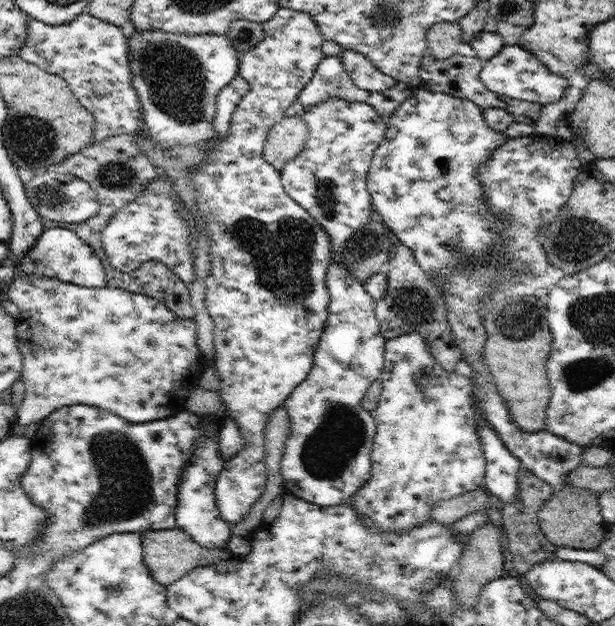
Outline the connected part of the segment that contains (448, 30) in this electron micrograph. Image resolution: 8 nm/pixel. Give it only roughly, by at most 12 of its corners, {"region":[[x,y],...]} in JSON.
{"region":[[458,22],[432,25],[427,52],[447,59],[459,51]]}

